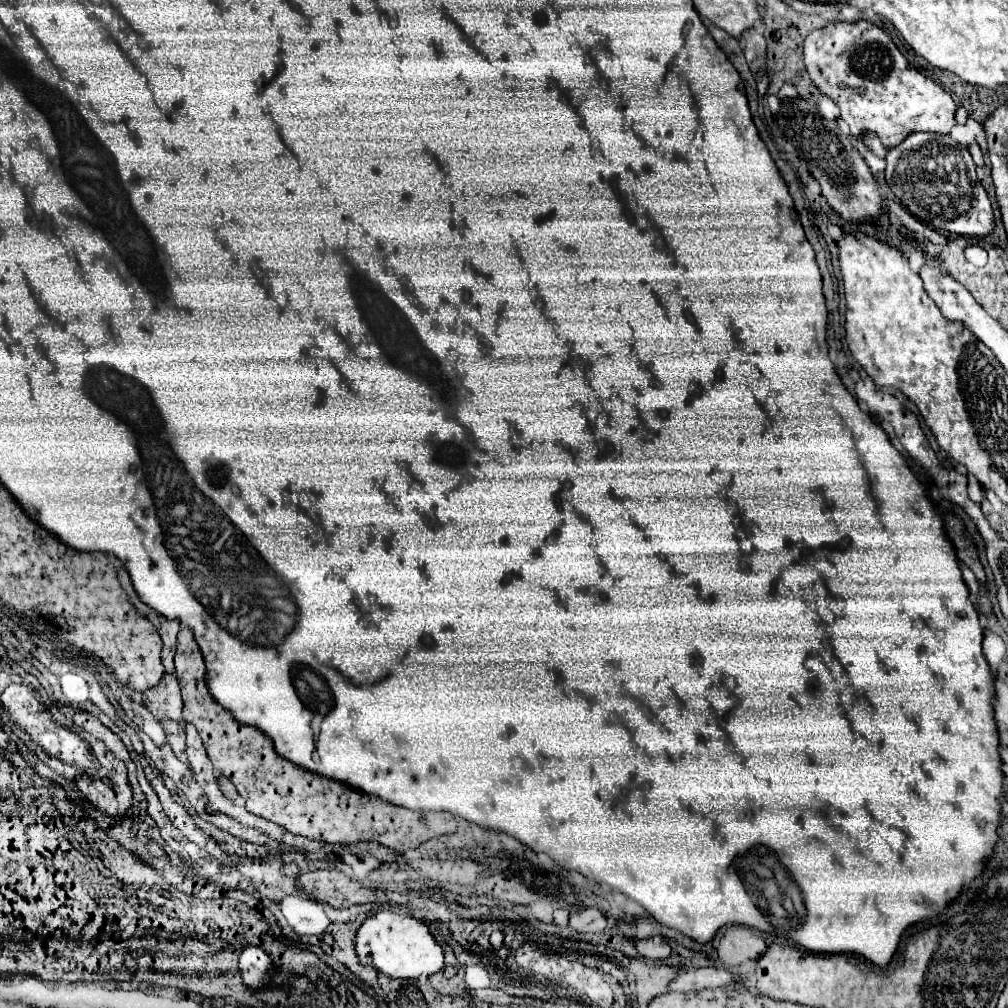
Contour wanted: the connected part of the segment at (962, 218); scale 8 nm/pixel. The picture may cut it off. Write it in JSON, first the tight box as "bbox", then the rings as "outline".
{"bbox":[886,132,994,236],"outline":[[[936,132],[912,134],[888,152],[886,162],[886,182],[902,206],[918,220],[960,236],[988,236],[994,230],[992,206],[986,190],[978,182],[976,164],[970,152],[958,146],[950,136]]]}

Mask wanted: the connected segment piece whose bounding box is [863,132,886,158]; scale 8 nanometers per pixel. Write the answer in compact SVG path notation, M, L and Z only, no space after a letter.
M867 132L866 134L864 134L863 142L878 157L885 157L886 150L876 134L874 134L873 132Z

